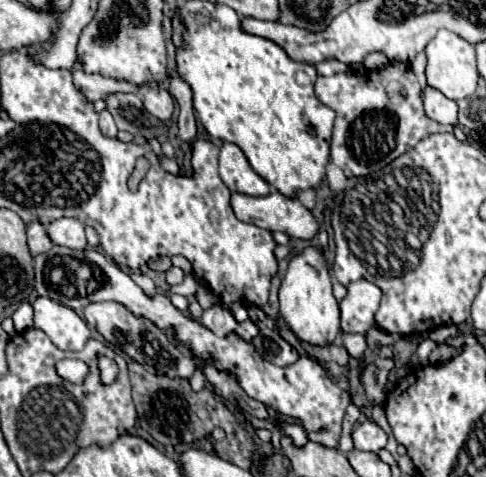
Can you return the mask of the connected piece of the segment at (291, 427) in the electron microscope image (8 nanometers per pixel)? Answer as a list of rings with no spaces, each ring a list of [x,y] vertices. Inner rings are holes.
[[[279,422],[279,428],[293,438],[295,446],[303,446],[307,442],[307,430],[301,424],[287,424],[287,422]]]

